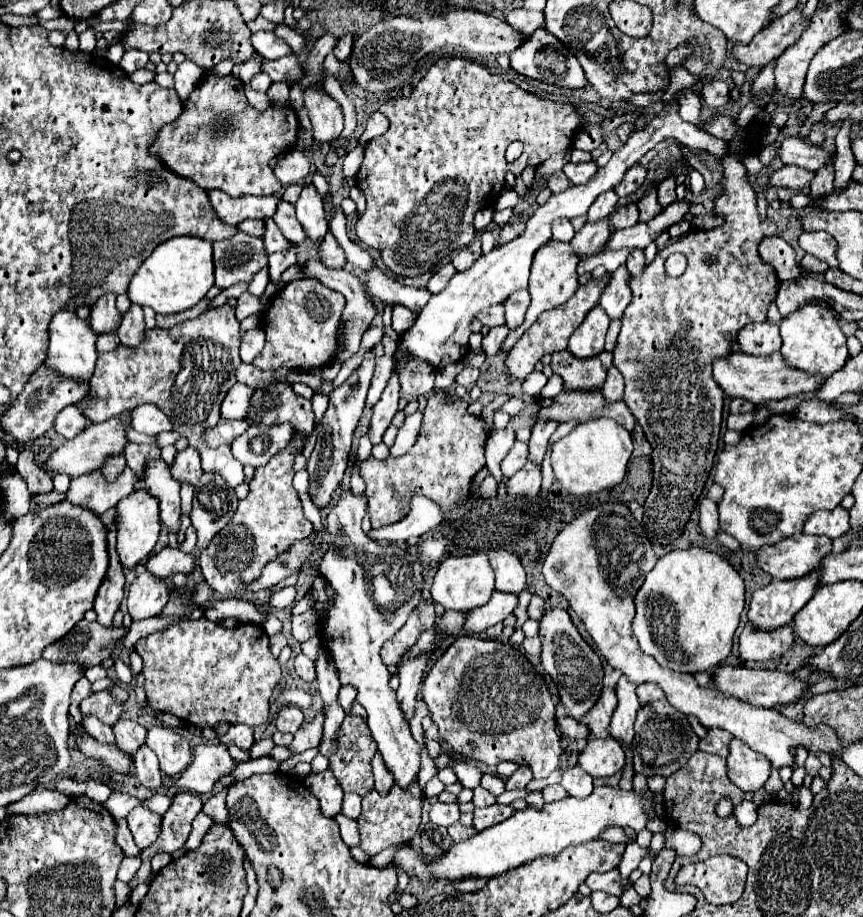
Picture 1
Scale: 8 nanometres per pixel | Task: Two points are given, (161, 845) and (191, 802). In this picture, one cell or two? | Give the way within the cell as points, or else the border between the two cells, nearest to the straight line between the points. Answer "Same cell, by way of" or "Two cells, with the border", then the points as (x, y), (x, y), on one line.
Same cell, by way of (172, 845)

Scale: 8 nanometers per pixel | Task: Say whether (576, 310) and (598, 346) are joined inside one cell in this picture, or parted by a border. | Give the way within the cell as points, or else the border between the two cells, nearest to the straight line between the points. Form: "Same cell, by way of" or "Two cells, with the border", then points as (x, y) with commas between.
Two cells, with the border (567, 350), (570, 336), (572, 336), (574, 330), (582, 324), (586, 314), (592, 308), (599, 305)

